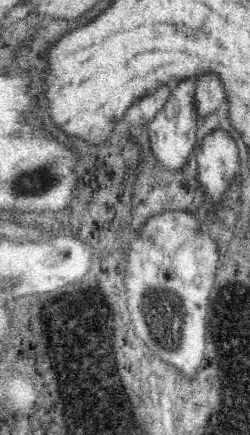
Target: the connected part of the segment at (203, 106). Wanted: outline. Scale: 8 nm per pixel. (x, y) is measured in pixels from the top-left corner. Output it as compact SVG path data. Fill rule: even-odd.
M209 72L196 81L196 87L193 95L195 104L197 104L197 115L211 115L216 113L218 119L223 119L225 123L229 121L229 102L227 94L223 90L221 80L217 74ZM221 115L221 118L219 118Z

